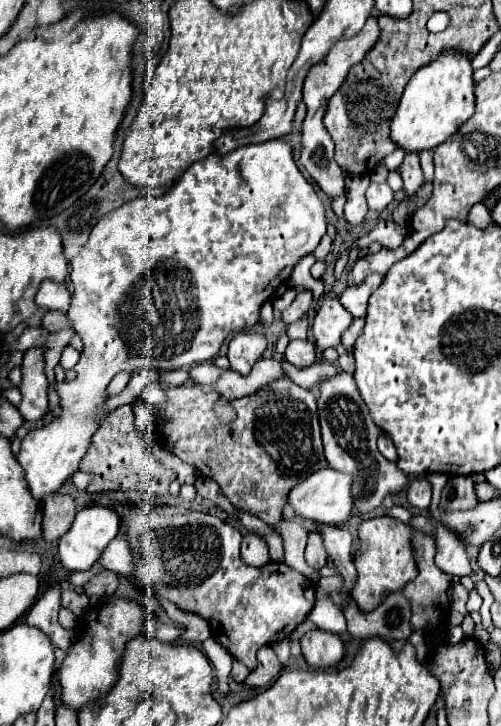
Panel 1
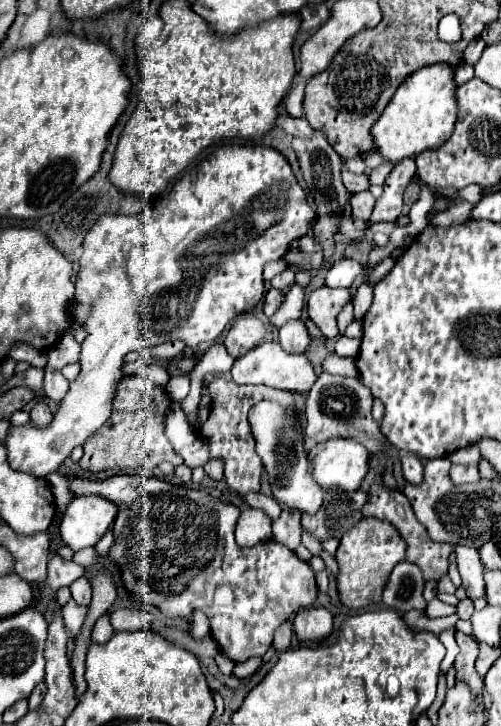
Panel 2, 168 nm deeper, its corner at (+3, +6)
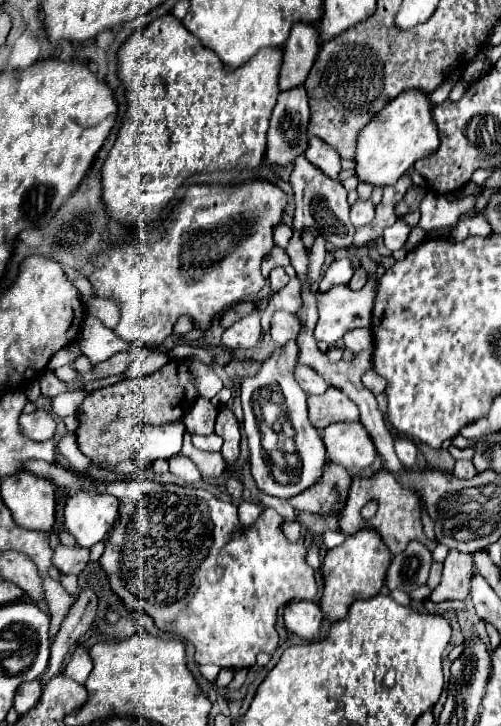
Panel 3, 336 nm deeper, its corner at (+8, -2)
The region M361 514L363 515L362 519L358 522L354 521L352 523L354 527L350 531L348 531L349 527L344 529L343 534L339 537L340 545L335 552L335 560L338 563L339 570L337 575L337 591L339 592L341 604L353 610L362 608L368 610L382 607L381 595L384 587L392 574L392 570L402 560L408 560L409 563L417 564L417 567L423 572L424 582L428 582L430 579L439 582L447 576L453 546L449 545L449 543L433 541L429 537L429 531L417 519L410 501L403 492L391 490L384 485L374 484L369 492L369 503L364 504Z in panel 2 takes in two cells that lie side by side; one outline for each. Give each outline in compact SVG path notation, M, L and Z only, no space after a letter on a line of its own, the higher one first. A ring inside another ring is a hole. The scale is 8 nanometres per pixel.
M374 484L371 486L369 492L369 503L365 503L361 510L363 516L374 516L378 519L388 521L391 525L396 527L402 540L406 542L407 553L406 560L409 563L417 564L423 572L424 582L441 581L442 578L447 576L448 567L450 566L450 554L452 553L453 546L449 543L441 543L433 541L429 537L429 531L426 530L425 525L417 519L414 510L411 507L410 501L405 497L403 492L398 490L391 490L384 485Z
M363 516L339 537L335 560L338 563L337 591L341 604L353 610L382 607L381 595L394 567L406 560L407 545L396 527L374 516Z

